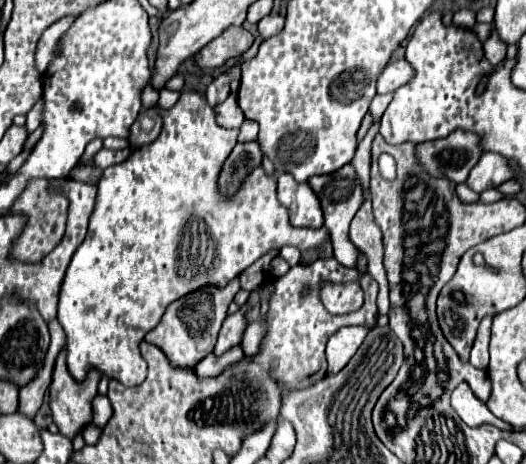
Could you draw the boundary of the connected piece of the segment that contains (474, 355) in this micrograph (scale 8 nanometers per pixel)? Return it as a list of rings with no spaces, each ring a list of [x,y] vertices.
[[[488,315],[482,319],[478,328],[478,335],[470,353],[470,363],[478,369],[486,369],[489,363],[489,342],[491,336],[492,319],[494,315]]]

